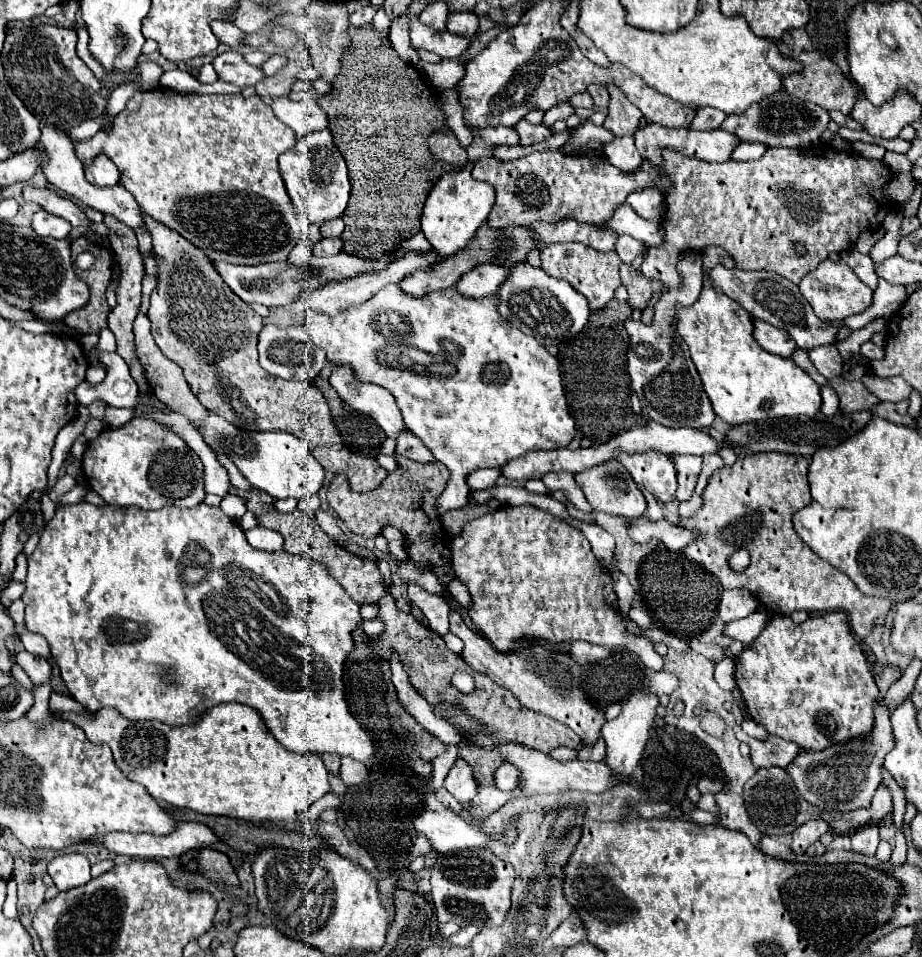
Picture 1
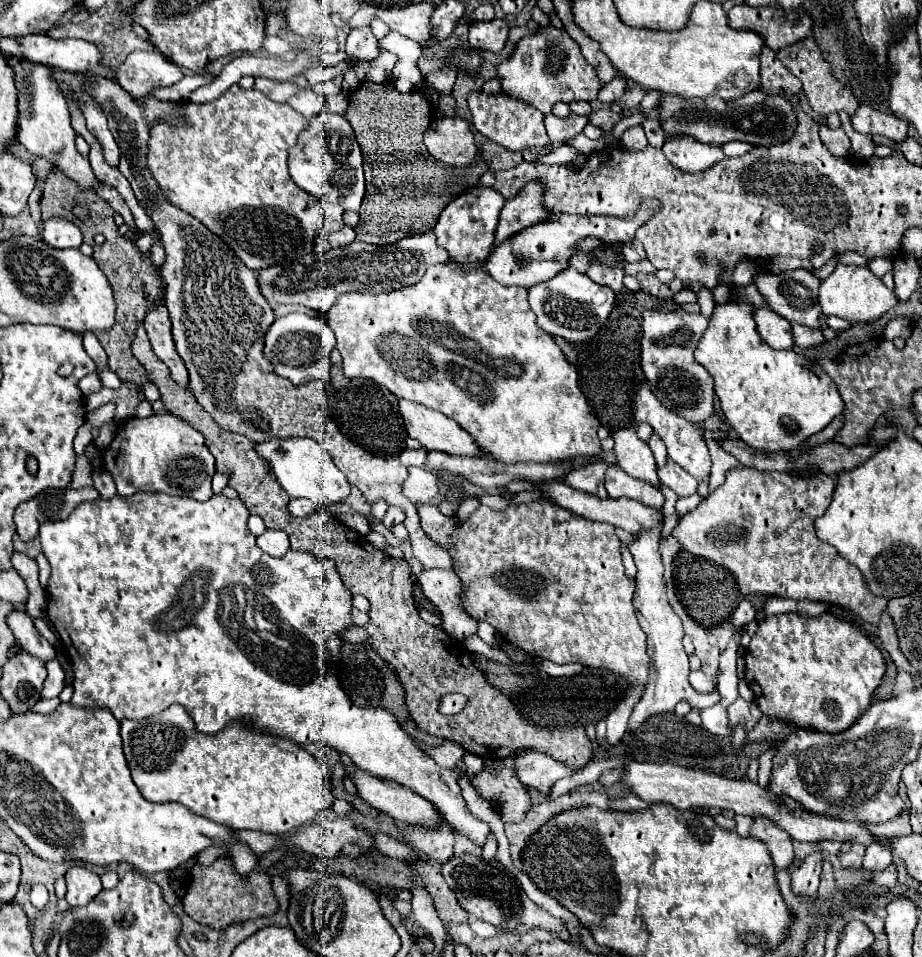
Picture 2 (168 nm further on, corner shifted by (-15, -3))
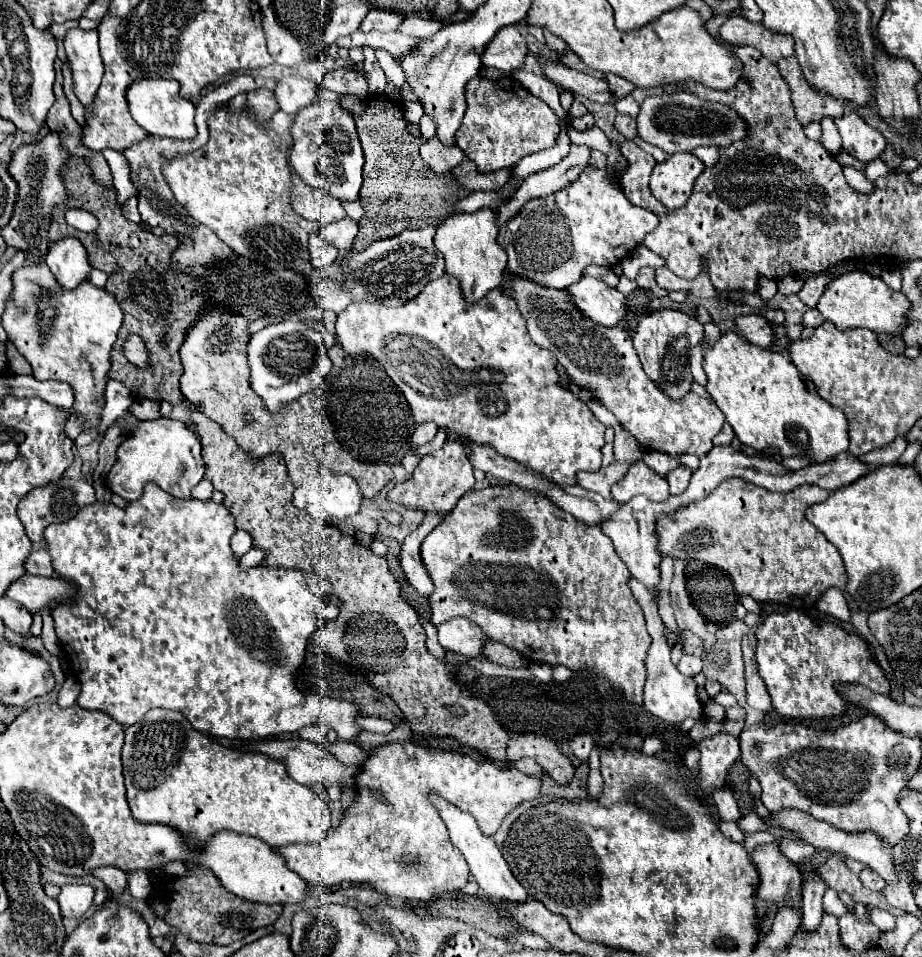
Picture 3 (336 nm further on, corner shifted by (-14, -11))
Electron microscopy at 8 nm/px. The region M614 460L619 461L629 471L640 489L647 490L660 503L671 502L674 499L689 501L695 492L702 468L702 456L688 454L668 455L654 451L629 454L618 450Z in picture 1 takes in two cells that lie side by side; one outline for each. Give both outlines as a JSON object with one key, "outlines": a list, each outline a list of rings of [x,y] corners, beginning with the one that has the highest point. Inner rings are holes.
{"outlines":[[[[618,450],[614,460],[629,471],[640,489],[654,495],[657,502],[667,503],[676,499],[678,480],[673,455],[654,451],[629,454]]],[[[688,454],[673,455],[673,463],[678,480],[676,499],[677,501],[689,501],[698,483],[702,468],[702,456]]]]}

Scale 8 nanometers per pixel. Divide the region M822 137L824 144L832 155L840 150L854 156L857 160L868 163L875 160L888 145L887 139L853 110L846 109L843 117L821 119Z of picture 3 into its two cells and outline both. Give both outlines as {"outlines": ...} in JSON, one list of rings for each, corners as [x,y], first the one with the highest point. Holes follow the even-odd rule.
{"outlines":[[[[846,109],[843,117],[834,119],[842,138],[842,151],[868,163],[875,160],[888,145],[887,139],[853,110]]],[[[824,116],[821,119],[820,124],[822,126],[822,137],[820,138],[821,144],[824,144],[832,155],[835,156],[842,150],[842,138],[839,134],[838,128],[834,122],[834,118],[830,116]]]]}

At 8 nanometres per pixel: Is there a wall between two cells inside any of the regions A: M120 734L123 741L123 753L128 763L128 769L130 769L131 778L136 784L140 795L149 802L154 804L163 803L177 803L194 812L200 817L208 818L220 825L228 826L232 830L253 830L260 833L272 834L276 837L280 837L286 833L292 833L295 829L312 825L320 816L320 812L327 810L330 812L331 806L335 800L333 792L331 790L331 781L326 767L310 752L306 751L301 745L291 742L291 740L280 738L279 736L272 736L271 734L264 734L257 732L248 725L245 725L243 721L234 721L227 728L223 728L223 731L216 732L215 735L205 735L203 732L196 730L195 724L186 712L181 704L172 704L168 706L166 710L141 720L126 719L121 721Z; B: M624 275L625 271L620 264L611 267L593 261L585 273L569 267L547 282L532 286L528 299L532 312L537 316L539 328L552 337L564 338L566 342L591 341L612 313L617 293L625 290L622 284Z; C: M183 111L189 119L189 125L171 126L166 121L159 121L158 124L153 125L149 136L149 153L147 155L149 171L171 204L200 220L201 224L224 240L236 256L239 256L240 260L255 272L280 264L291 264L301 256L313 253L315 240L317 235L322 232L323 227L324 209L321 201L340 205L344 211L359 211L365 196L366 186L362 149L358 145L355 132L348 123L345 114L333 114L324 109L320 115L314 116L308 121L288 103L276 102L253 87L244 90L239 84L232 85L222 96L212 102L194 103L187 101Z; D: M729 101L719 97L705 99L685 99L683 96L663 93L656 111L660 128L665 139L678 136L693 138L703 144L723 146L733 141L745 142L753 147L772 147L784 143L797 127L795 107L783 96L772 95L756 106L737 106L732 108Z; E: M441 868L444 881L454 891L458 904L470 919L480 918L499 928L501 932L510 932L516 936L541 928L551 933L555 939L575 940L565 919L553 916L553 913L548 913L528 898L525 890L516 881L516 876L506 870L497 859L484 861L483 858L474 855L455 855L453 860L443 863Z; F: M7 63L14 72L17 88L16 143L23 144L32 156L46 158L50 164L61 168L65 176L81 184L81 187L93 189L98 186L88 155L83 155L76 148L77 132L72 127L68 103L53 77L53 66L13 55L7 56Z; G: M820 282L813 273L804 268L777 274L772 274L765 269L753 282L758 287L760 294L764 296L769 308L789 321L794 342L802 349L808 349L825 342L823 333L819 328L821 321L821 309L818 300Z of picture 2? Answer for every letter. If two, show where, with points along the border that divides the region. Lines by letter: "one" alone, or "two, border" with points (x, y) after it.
A: one
B: two, border (585, 274), (596, 283), (608, 286), (616, 293)
C: two, border (308, 121), (288, 149), (286, 163), (291, 179), (320, 201)
D: one
E: one
F: one
G: two, border (789, 321), (795, 320), (818, 328)

